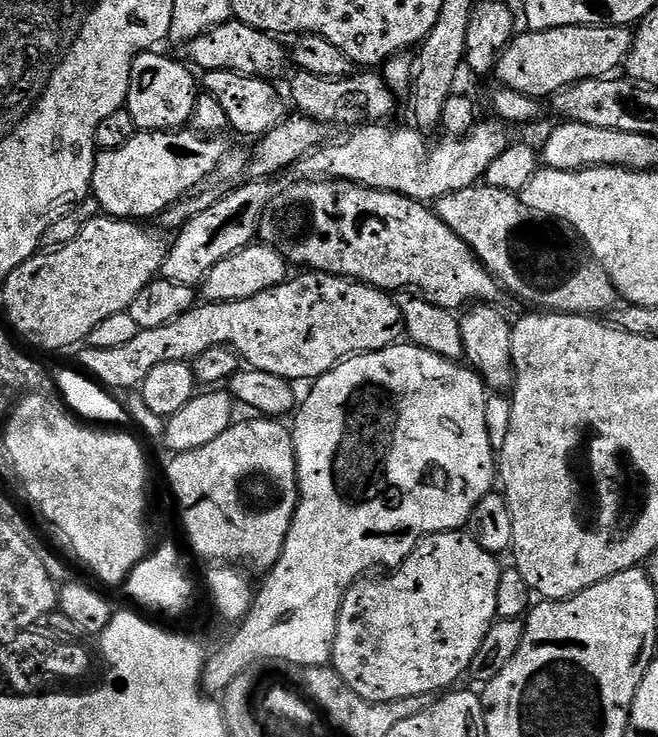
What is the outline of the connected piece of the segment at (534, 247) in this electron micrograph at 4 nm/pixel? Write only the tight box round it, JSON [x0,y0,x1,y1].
[434,186,618,318]

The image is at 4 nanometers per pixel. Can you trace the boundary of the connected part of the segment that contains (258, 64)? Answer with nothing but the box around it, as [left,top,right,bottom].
[186,18,286,78]

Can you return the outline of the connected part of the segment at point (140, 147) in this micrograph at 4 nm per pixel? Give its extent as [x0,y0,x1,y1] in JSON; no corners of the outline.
[90,130,228,222]

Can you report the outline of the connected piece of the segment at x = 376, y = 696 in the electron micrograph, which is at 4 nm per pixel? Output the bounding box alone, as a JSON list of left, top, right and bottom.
[330,530,502,702]

